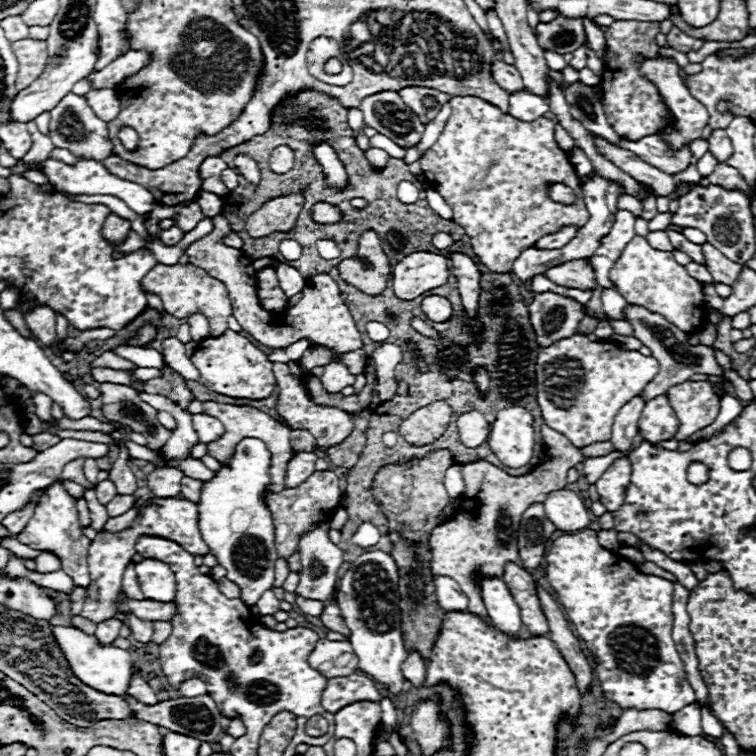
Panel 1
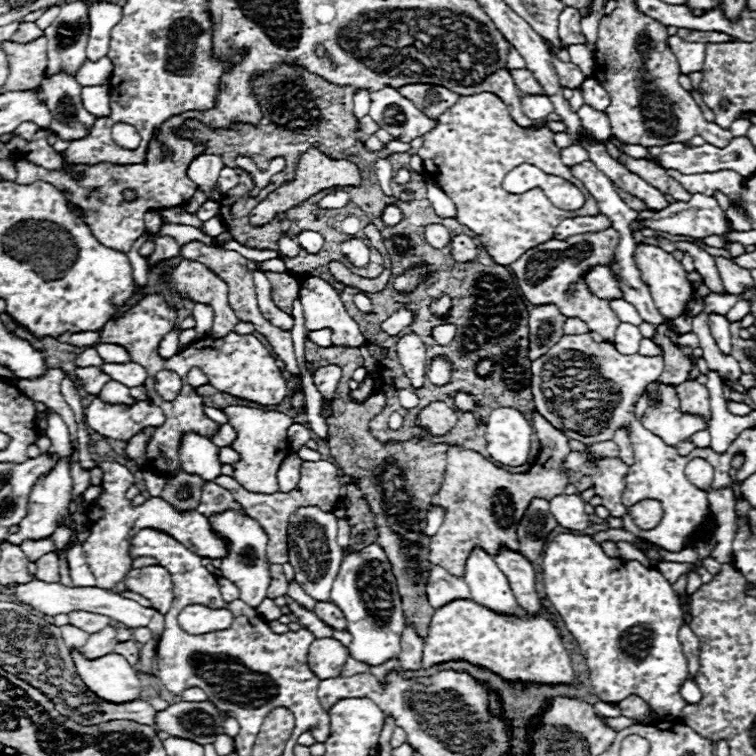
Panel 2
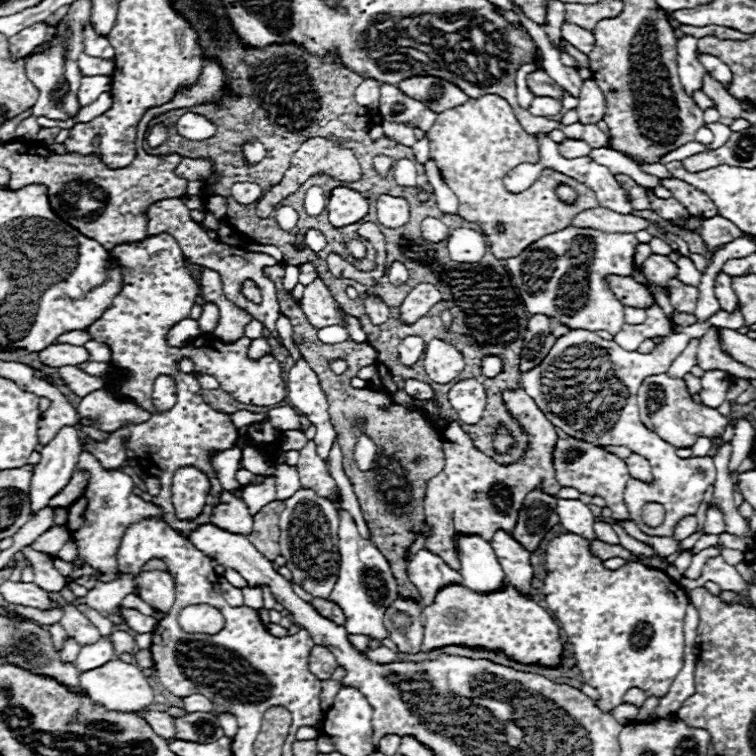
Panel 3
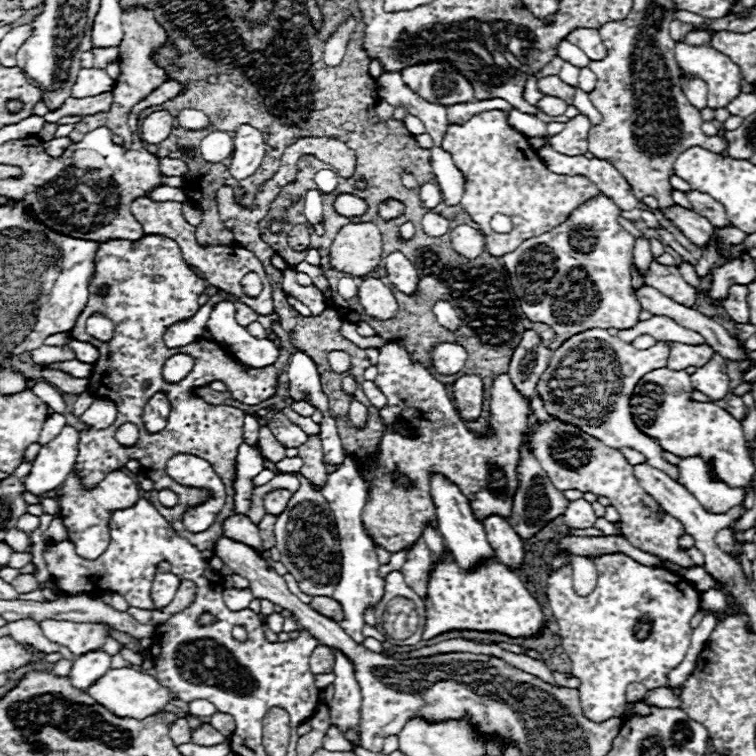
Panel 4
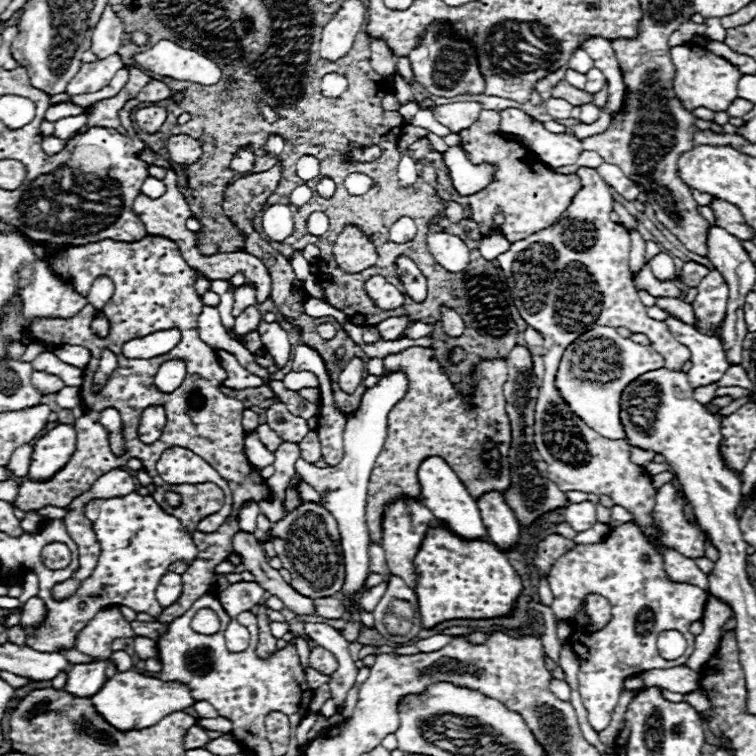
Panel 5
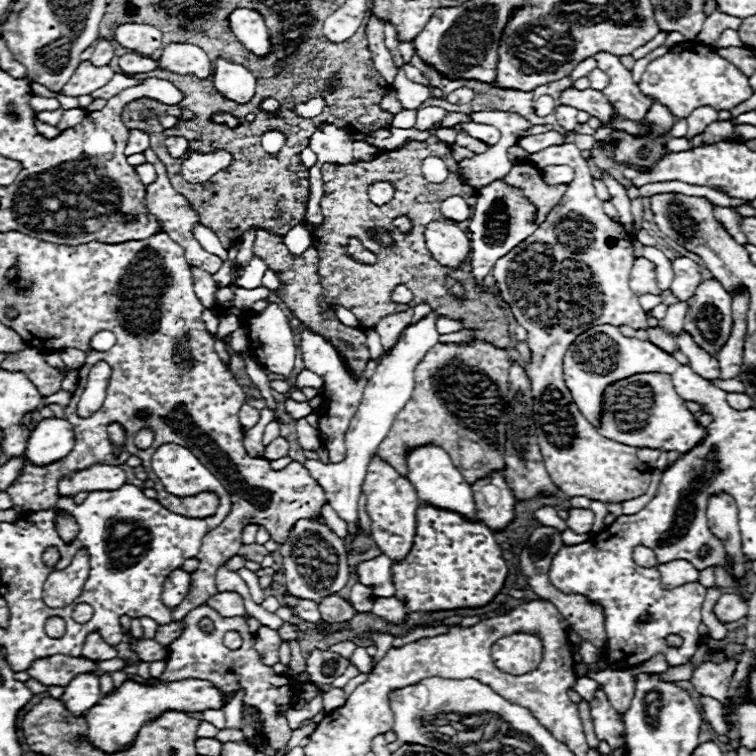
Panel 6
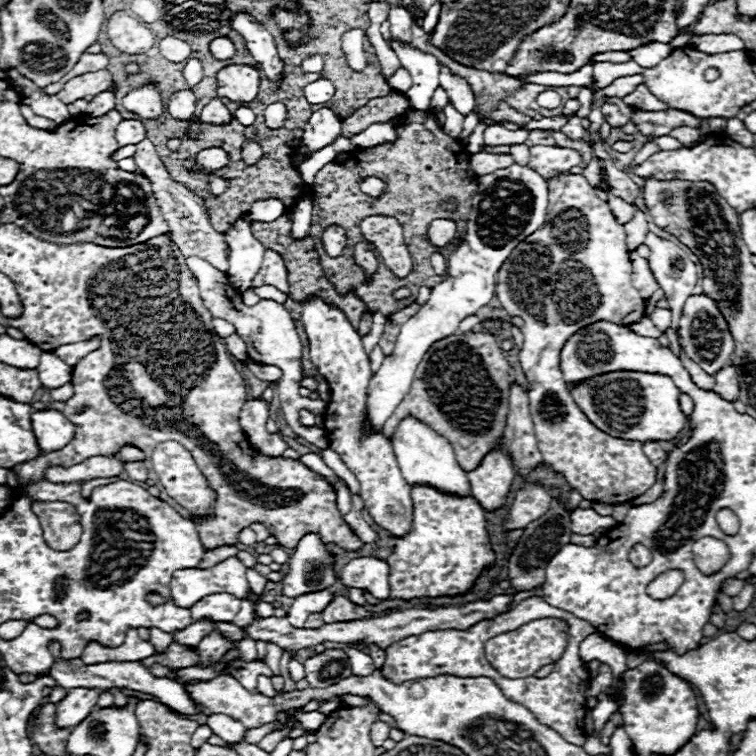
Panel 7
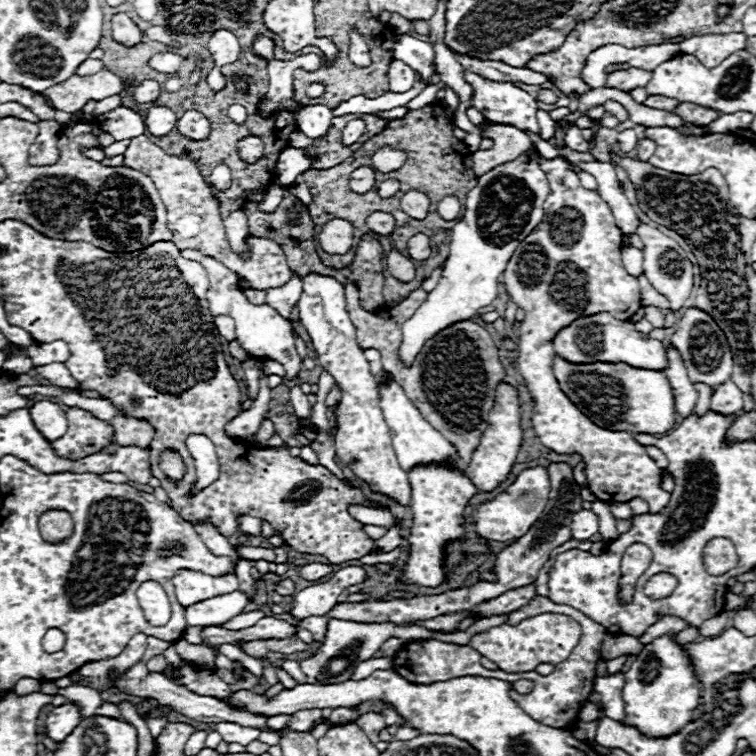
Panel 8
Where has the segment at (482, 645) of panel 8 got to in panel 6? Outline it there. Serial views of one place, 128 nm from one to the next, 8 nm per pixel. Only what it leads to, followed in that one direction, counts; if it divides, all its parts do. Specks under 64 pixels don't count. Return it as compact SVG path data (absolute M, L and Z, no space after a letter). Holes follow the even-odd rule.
M510 634L492 644L492 660L502 672L520 676L532 672L542 660L542 640L538 634Z

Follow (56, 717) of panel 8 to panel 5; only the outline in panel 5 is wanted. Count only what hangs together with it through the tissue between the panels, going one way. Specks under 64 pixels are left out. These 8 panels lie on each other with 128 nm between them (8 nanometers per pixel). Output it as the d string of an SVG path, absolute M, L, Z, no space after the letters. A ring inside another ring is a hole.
M110 660L94 662L94 664L74 664L68 672L68 682L66 682L66 692L80 696L80 698L90 698L100 688L104 686L104 670L110 664Z

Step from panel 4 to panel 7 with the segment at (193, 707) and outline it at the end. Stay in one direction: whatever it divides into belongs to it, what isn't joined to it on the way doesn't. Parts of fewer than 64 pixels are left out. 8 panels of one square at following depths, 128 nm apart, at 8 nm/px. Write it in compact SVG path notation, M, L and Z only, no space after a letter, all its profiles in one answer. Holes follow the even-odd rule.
M226 714L192 715L189 719L197 721L200 725L206 724L212 728L216 736L220 736L224 742L242 742L248 728L244 728L238 720L228 718Z

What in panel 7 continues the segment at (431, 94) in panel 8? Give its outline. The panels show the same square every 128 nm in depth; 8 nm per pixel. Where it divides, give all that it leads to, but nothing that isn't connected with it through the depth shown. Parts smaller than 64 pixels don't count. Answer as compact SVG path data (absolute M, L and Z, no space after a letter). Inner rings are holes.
M440 66L440 86L448 92L450 102L462 116L474 110L474 94L470 84L464 78L452 74L448 66Z

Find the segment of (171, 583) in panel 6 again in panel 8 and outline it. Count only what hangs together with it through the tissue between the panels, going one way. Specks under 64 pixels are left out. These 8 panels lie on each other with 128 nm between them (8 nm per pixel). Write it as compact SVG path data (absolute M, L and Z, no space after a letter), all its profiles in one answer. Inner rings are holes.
M180 570L176 572L172 582L176 588L176 598L184 608L200 600L208 600L238 590L238 578L234 574L208 576L194 570Z

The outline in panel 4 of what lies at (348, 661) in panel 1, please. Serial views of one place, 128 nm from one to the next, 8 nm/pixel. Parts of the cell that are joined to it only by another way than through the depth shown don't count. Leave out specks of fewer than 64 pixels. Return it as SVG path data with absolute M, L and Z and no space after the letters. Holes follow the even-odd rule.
M318 646L310 656L310 670L314 674L328 674L334 666L334 654L328 646Z

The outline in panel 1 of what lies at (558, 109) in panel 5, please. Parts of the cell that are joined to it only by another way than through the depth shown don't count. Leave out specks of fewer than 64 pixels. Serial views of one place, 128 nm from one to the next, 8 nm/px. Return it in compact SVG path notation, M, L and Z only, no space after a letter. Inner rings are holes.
M524 90L510 94L510 112L508 114L512 114L518 120L530 122L530 120L544 116L548 110L550 108L542 96L536 96L536 94L530 94Z

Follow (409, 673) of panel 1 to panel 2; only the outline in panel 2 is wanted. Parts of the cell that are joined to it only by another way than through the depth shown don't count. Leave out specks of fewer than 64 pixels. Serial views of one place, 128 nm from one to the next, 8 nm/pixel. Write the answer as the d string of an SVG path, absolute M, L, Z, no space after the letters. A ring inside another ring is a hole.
M404 626L402 648L400 648L400 666L404 670L418 670L422 666L422 646L424 640L416 634L412 626Z

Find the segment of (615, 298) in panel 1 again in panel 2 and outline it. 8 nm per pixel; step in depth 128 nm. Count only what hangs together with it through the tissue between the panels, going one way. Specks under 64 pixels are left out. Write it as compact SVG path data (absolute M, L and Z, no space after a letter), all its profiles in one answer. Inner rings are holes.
M624 299L610 300L610 306L621 322L631 323L635 326L639 326L643 322L636 308Z

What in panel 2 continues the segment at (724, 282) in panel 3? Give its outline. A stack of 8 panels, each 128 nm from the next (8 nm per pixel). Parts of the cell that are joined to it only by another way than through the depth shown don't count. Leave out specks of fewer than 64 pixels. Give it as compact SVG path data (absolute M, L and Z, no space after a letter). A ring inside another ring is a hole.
M676 242L676 246L678 246L678 250L684 250L684 252L688 252L688 254L694 258L694 266L696 266L698 274L702 276L704 284L706 284L712 292L716 292L716 294L726 294L726 290L724 290L724 286L722 286L722 278L720 278L718 268L716 268L716 262L714 262L714 258L712 258L708 252L704 252L702 248L698 248L698 246L692 244L692 242Z

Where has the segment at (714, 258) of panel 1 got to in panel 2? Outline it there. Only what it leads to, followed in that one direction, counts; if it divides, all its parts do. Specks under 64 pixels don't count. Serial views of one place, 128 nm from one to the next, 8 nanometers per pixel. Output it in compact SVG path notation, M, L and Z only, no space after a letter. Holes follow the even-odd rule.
M716 258L716 266L718 266L718 272L720 272L722 280L724 280L724 288L728 288L730 294L740 296L740 294L744 294L748 288L754 286L754 280L752 280L752 276L750 276L750 270L736 266L732 260Z

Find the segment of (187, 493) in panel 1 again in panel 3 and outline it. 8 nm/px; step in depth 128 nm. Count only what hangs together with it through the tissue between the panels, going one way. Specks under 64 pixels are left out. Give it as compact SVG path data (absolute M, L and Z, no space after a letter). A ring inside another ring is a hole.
M226 490L222 492L220 504L214 508L212 524L232 534L242 534L242 536L252 534L252 516L248 512L248 506Z

